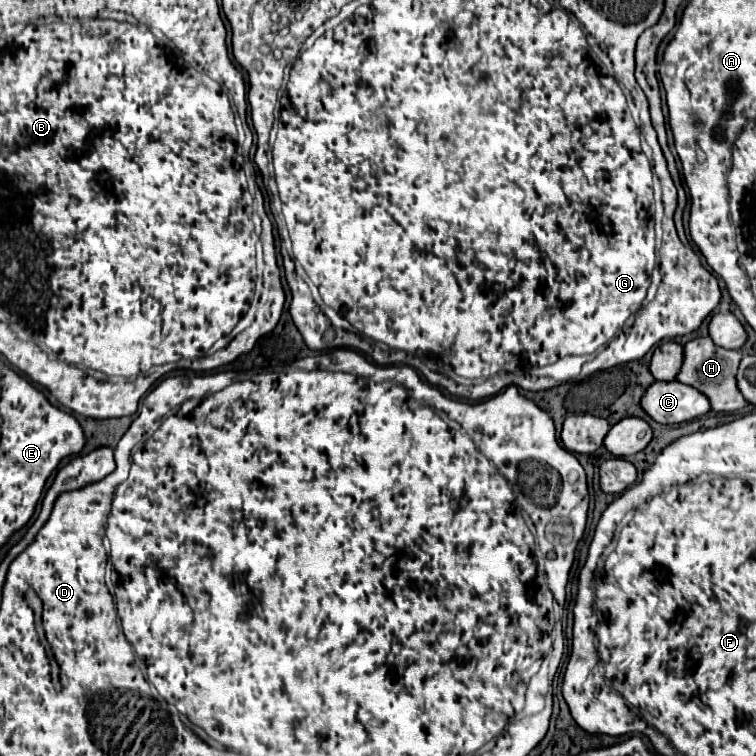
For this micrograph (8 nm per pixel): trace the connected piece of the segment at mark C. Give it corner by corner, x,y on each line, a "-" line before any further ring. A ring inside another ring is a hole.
654,382
640,400
642,410
658,424
690,422
710,412
708,398
696,388
672,382

